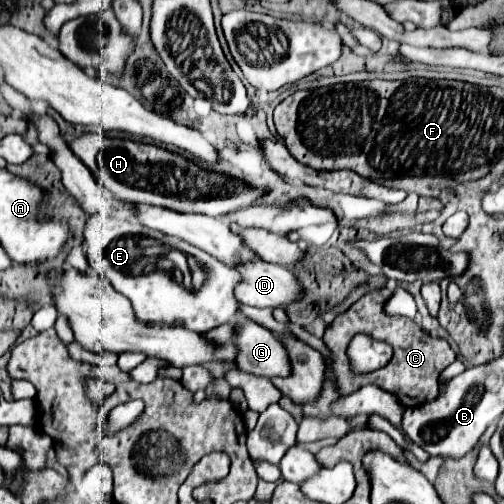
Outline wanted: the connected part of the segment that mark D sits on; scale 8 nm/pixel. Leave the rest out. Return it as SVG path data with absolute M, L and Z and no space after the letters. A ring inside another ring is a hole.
M257 259L235 269L243 275L243 283L235 287L235 297L243 305L273 311L303 301L303 283L287 267Z

